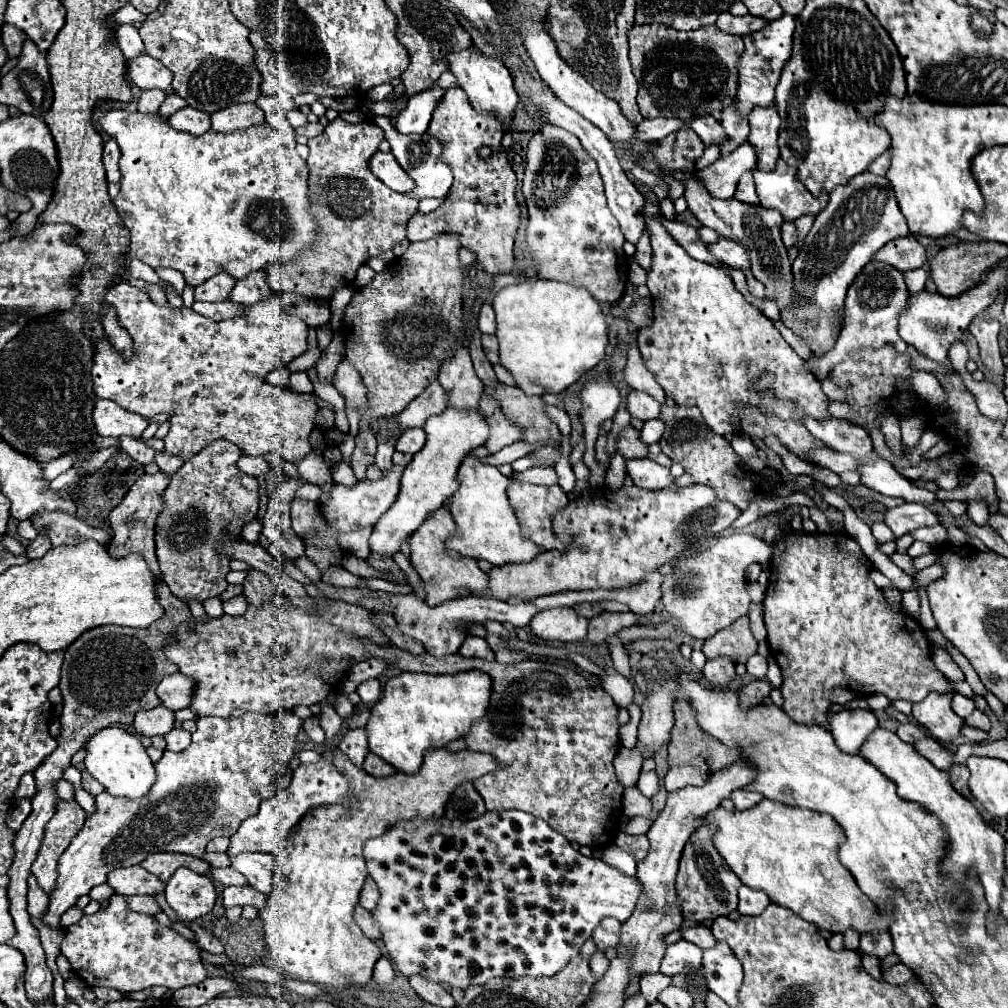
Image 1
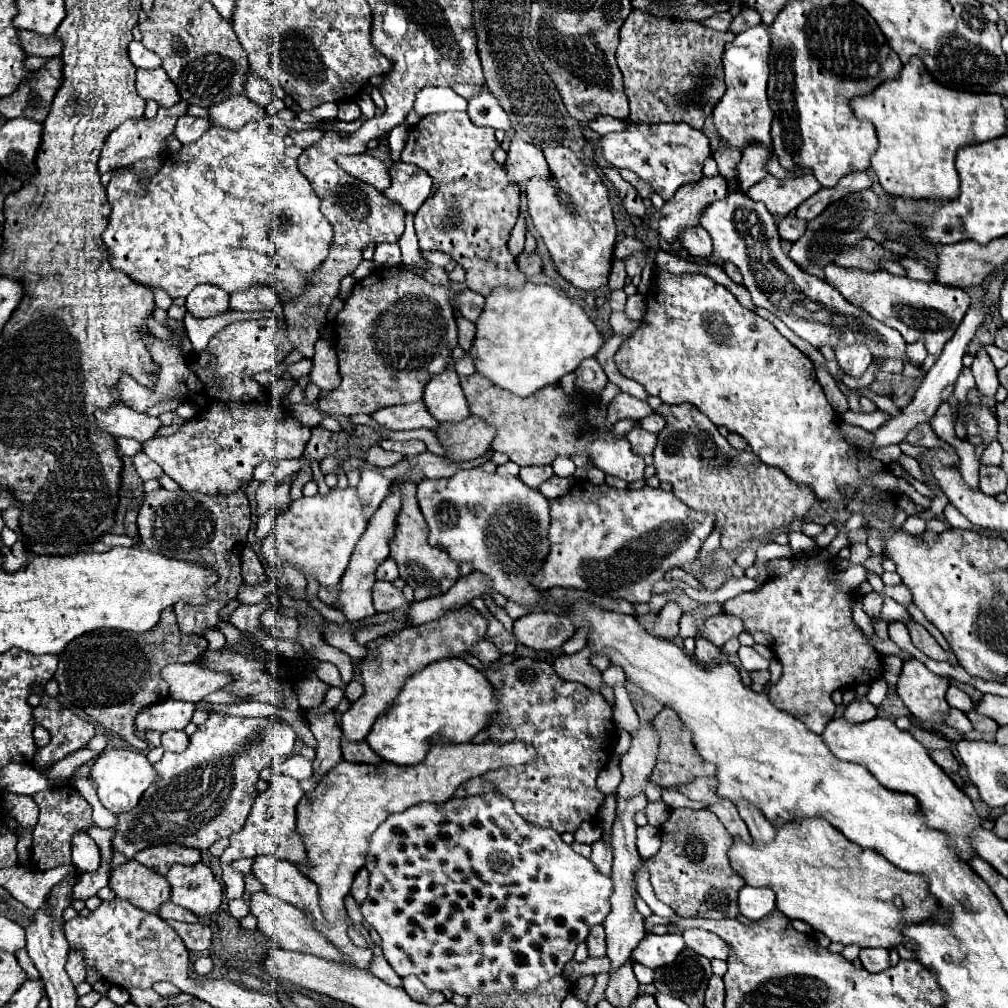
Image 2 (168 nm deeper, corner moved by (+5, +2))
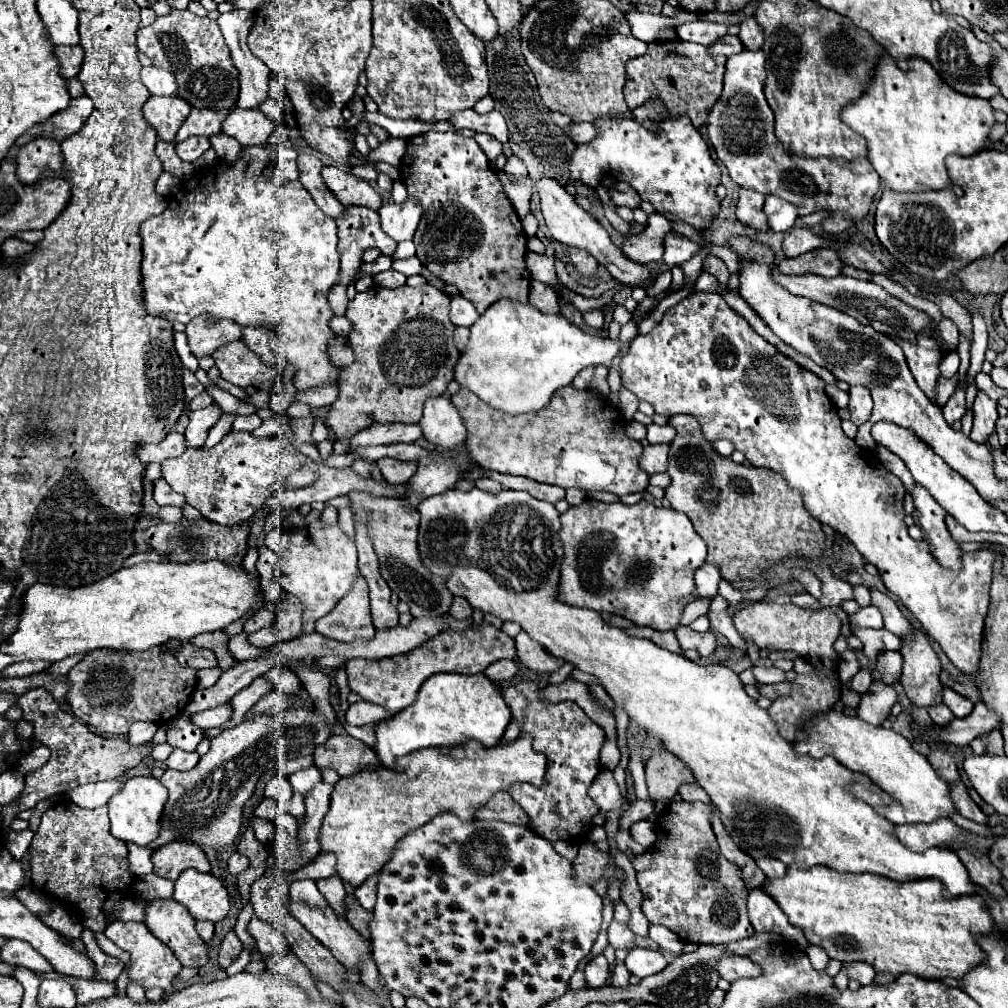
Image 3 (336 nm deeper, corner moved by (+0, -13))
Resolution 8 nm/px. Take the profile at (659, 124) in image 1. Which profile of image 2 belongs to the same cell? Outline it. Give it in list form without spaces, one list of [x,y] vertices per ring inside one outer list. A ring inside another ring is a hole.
[[[596,116],[594,120],[590,120],[588,126],[590,126],[590,130],[594,130],[602,136],[602,134],[608,134],[608,132],[620,132],[624,128],[624,122],[610,118],[610,116]]]

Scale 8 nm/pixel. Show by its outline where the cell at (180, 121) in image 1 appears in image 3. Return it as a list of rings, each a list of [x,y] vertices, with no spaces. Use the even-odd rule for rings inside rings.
[[[189,137],[189,139],[185,139],[183,143],[177,143],[177,145],[175,145],[175,151],[177,151],[177,155],[179,155],[183,161],[193,163],[193,161],[199,159],[209,147],[211,147],[211,145],[209,145],[209,139],[205,139],[205,137]]]

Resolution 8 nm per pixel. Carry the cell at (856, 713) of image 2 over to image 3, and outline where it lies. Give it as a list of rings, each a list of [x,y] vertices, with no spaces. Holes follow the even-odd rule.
[[[873,683],[865,695],[861,695],[861,703],[857,707],[857,717],[869,725],[883,725],[889,717],[891,707],[897,703],[897,693],[893,687],[883,683]]]

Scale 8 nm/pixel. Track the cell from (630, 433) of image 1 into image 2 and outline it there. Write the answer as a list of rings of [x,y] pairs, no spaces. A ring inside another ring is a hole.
[[[632,428],[628,434],[626,434],[628,442],[632,444],[632,452],[634,454],[640,454],[640,456],[648,456],[652,454],[654,446],[656,446],[656,434],[652,432],[644,432],[642,428]]]

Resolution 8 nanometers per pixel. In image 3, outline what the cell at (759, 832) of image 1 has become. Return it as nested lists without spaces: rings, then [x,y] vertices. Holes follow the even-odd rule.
[[[791,865],[787,867],[785,877],[767,879],[763,889],[779,903],[779,907],[789,917],[789,923],[803,929],[807,941],[823,947],[831,959],[839,959],[843,963],[867,961],[873,963],[877,971],[893,973],[895,977],[903,973],[913,973],[917,977],[927,979],[959,979],[985,959],[985,953],[975,943],[975,937],[981,933],[999,931],[993,917],[987,911],[983,911],[983,899],[979,895],[945,899],[941,893],[943,887],[937,879],[901,883],[873,873],[839,873],[825,865]]]

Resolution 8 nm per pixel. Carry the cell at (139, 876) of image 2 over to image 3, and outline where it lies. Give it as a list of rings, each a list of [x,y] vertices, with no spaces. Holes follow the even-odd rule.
[[[175,899],[149,901],[145,907],[145,925],[173,949],[185,967],[201,967],[207,963],[207,945],[195,931],[195,919]]]

